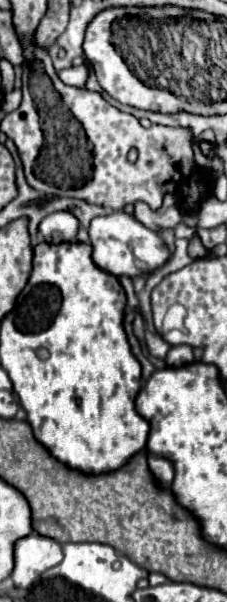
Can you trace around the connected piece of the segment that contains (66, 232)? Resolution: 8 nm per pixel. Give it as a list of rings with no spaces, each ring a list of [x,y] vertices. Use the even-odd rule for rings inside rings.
[[[70,211],[50,213],[40,223],[40,233],[48,243],[62,243],[62,241],[76,241],[78,233],[78,219]]]

